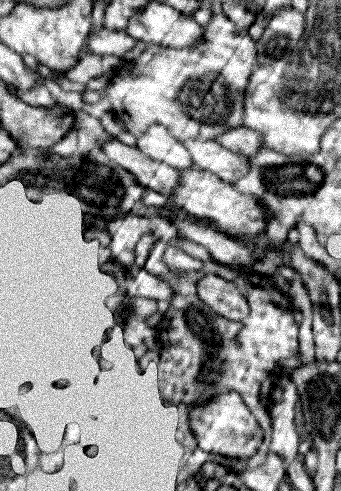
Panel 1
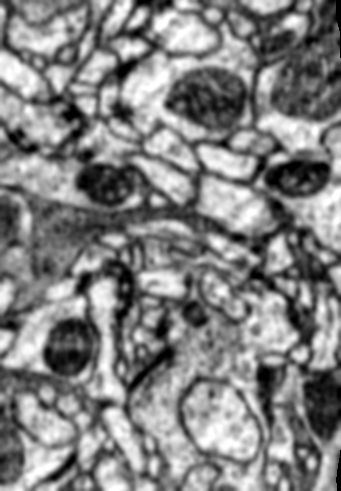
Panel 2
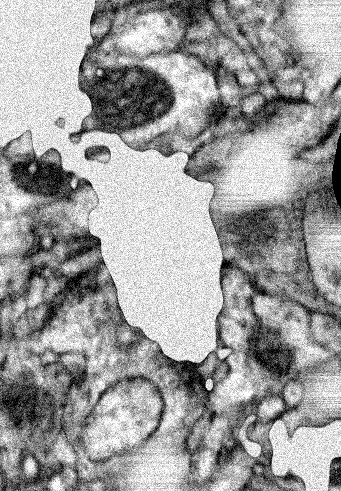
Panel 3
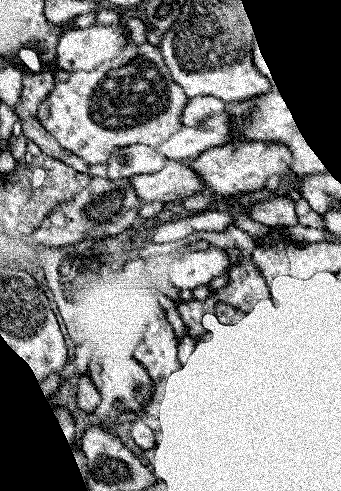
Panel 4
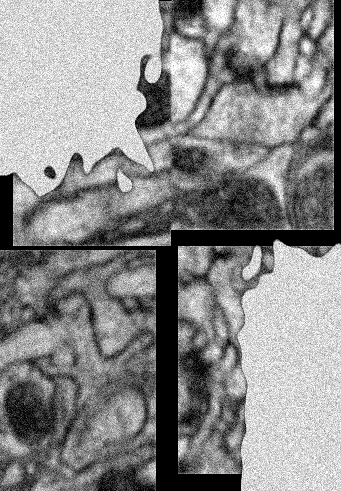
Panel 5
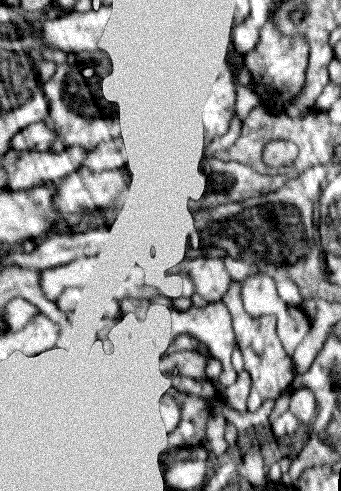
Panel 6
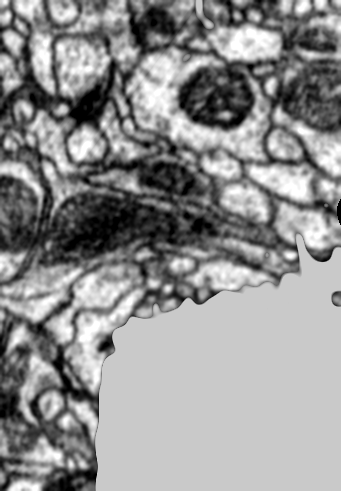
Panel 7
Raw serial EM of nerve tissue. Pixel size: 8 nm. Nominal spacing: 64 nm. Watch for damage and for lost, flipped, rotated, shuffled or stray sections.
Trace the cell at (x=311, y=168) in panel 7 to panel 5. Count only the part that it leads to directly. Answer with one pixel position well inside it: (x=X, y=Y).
(x=74, y=177)

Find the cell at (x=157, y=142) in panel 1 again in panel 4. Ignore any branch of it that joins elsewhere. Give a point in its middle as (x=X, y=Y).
(x=129, y=161)

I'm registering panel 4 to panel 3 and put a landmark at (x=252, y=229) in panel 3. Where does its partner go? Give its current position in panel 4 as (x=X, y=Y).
(x=91, y=274)

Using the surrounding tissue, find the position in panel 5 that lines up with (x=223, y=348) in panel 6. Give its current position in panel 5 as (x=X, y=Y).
(x=205, y=322)

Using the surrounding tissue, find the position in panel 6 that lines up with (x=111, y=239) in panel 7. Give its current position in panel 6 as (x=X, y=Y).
(x=252, y=246)

